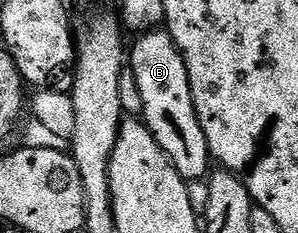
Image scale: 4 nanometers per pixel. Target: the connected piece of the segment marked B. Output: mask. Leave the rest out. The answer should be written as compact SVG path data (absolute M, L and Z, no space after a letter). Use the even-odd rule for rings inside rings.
M163 28L140 34L134 41L135 47L129 50L129 69L137 76L137 88L141 88L142 121L147 123L151 135L184 180L206 179L207 165L213 162L211 149L197 120L189 72L177 44Z

